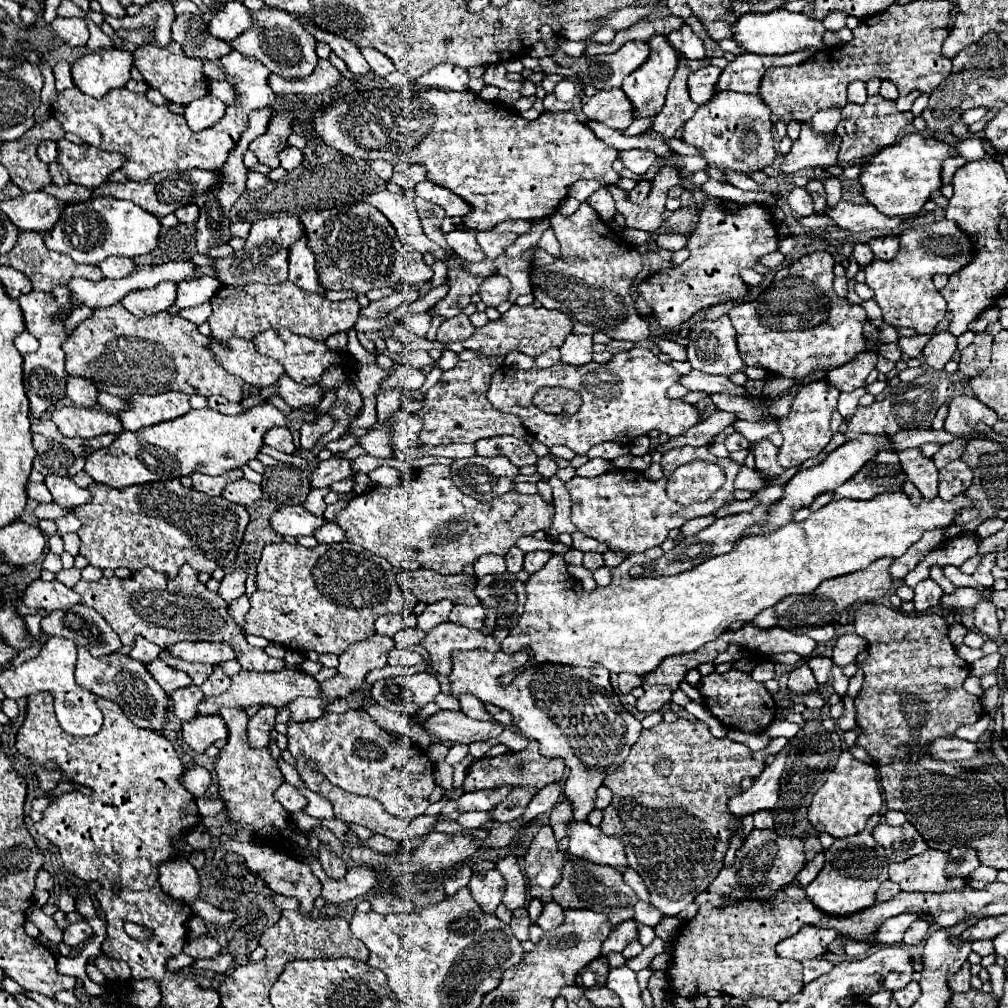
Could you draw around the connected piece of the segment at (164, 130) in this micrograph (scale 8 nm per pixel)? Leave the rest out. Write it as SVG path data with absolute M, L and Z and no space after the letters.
M232 50L228 56L220 58L220 64L228 76L238 78L236 92L240 100L228 106L226 118L222 118L214 128L206 128L202 132L190 132L184 116L176 116L168 110L168 106L156 106L146 98L146 94L136 94L126 88L108 92L102 100L94 100L78 92L78 88L64 90L52 104L52 116L60 122L64 132L80 136L86 144L100 150L122 152L128 158L122 170L130 180L146 180L164 170L218 170L226 162L226 152L230 152L234 140L238 140L248 128L248 114L256 108L272 106L276 98L268 86L270 70L260 60Z

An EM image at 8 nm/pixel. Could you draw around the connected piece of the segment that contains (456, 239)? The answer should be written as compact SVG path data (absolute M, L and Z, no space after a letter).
M452 230L450 234L446 234L446 242L448 242L448 248L452 248L466 262L478 262L486 258L478 248L478 242L472 230Z

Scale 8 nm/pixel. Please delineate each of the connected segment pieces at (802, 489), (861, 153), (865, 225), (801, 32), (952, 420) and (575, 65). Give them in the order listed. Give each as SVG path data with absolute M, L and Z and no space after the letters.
M858 436L856 440L850 440L850 442L842 444L840 448L836 448L834 452L830 452L828 458L822 464L818 464L818 466L814 466L810 470L804 470L804 472L798 472L790 482L786 482L786 486L784 486L784 498L780 502L772 504L772 508L770 508L770 524L766 524L762 528L750 528L748 534L760 534L760 532L776 530L776 528L788 524L792 520L792 512L796 508L810 506L812 500L818 494L822 494L826 490L836 490L838 486L842 486L846 480L850 480L880 450L890 450L890 442L884 436L878 436L878 438L876 436Z
M870 96L862 106L846 104L846 108L842 108L842 122L836 128L836 134L842 138L838 164L854 164L854 160L868 160L882 148L896 144L900 140L900 132L904 132L904 128L912 124L912 120L912 112L898 112L896 104L884 100L882 96Z
M844 202L844 206L836 206L834 210L826 208L826 214L844 230L864 232L864 230L894 230L904 222L904 216L888 218L882 216L872 204L852 204Z
M776 10L776 12L768 12L768 14L758 14L758 12L742 14L732 28L732 38L740 44L740 48L744 52L766 54L766 56L790 54L790 52L798 52L802 48L810 48L812 52L822 50L824 48L822 36L824 36L822 22L810 20L806 14L800 14L800 12L792 14L786 10Z
M958 396L950 402L944 430L956 436L970 436L976 432L978 422L984 422L992 428L992 424L996 422L996 414L992 412L992 408L972 396Z
M626 42L618 52L614 54L602 54L602 56L564 56L562 60L556 60L558 66L572 68L584 84L592 84L598 90L610 90L622 86L622 80L632 74L636 68L640 68L650 56L650 48L646 42Z

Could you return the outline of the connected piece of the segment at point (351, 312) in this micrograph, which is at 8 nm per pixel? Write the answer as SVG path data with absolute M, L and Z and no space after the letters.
M286 280L282 284L246 284L246 286L222 286L218 294L212 298L212 316L208 318L208 324L212 328L212 336L226 340L232 336L240 336L246 340L252 340L254 334L264 330L278 330L286 328L294 334L308 336L312 340L326 340L328 336L336 332L348 332L358 316L360 316L360 304L358 300L342 300L342 302L330 302L324 300L320 294L310 294L298 288L294 282Z

